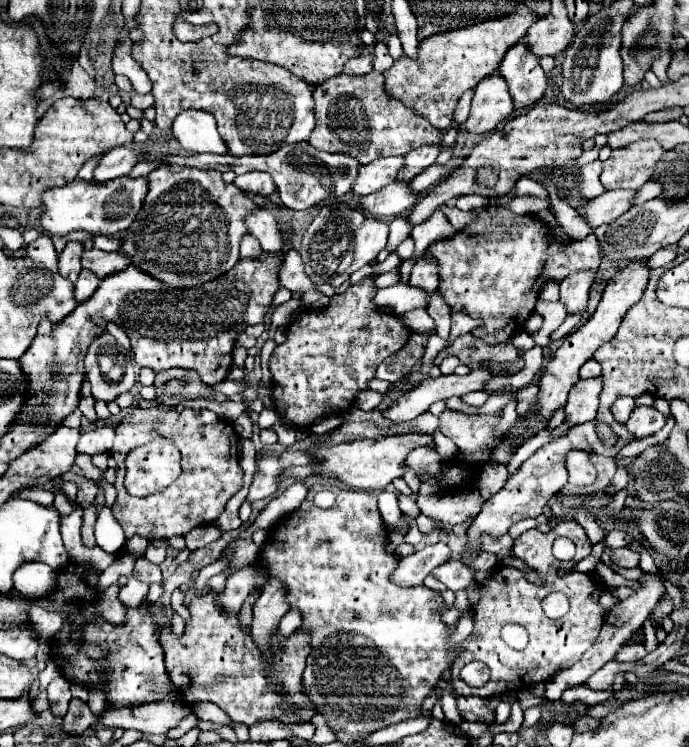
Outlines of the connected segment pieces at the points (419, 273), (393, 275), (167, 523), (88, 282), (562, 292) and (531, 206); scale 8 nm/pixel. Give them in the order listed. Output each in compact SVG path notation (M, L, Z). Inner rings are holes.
M425 253L423 259L419 259L413 269L411 269L411 279L409 279L411 287L419 287L421 291L427 293L427 303L431 301L433 291L437 289L439 277L437 277L437 265L435 259L429 259L429 255Z
M393 269L393 271L389 271L389 273L383 273L383 275L377 275L375 279L373 279L373 283L375 283L375 287L377 289L383 289L383 287L389 287L389 285L395 285L395 283L399 283L399 271L397 269Z
M151 407L137 413L141 413L139 417L151 417L151 419L143 419L143 423L137 423L139 427L147 427L147 423L153 423L151 431L175 443L175 447L181 451L181 457L183 457L183 471L181 471L181 477L177 477L175 483L169 485L165 491L149 495L149 497L131 497L124 485L125 451L121 443L117 443L111 449L111 455L119 465L117 483L115 483L115 489L119 495L113 505L113 515L123 525L127 539L131 539L135 533L139 533L141 537L147 537L149 541L169 539L173 535L189 533L193 527L201 523L217 521L227 501L243 485L243 471L239 465L239 437L235 435L235 455L233 455L231 423L217 417L209 409L201 409L201 411L183 409L183 413L177 413L175 409L161 411L157 407Z
M83 269L81 275L79 275L79 279L75 281L75 299L77 299L77 303L87 301L87 299L95 293L97 287L99 287L99 279L97 279L97 275L95 275L93 271Z
M577 271L561 281L559 285L559 303L565 305L567 315L583 313L589 299L589 287L595 279L591 271Z
M521 195L521 197L515 197L507 207L511 211L519 213L519 215L539 213L541 209L547 209L547 199L541 199L541 197L535 197L535 195Z

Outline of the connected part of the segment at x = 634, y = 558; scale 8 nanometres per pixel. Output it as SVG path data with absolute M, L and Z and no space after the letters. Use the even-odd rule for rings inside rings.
M613 549L613 563L617 563L617 567L625 567L625 569L633 569L639 567L639 553L633 549Z

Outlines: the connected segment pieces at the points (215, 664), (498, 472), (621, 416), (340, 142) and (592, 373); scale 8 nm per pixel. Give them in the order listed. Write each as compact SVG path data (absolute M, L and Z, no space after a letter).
M209 589L207 593L201 593L187 603L191 617L185 621L181 635L173 633L171 623L161 627L159 637L165 649L167 675L183 695L183 701L189 705L205 701L215 703L229 715L233 723L243 723L247 727L273 719L283 723L311 721L317 711L311 707L311 701L307 699L301 683L305 661L311 653L311 631L297 629L289 637L283 637L279 635L279 627L275 627L269 635L273 657L265 659L253 641L251 629L243 627L237 615L227 615L221 609L219 595L219 591Z
M490 461L479 470L477 488L483 498L490 498L503 487L509 477L505 465Z
M619 397L619 399L615 401L613 409L611 409L613 415L615 415L615 421L621 423L621 425L627 423L633 407L635 407L635 399L633 399L633 397Z
M371 71L365 77L335 77L327 83L315 87L315 115L317 125L309 137L309 143L317 151L325 153L341 153L359 159L359 163L371 163L377 157L405 155L407 151L441 143L443 131L427 123L425 117L415 115L405 103L399 99L391 99L385 91L383 73Z
M589 359L579 371L581 379L593 379L593 377L599 377L599 375L601 375L601 365L595 359Z

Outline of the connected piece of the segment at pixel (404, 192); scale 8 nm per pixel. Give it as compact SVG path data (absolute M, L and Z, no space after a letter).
M389 183L387 187L367 195L359 197L359 207L363 207L369 215L375 217L395 217L407 213L417 203L419 195L409 191L409 185L405 183Z

